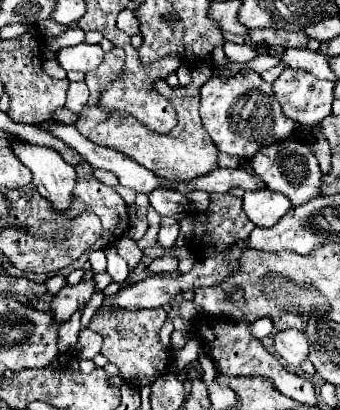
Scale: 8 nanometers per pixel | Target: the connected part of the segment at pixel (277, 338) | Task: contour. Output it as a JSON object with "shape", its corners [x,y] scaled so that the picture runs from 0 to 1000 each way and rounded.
{"shape":[[[841,802],[806,817],[806,846],[847,895],[882,895],[906,876],[906,832],[888,807]]]}

